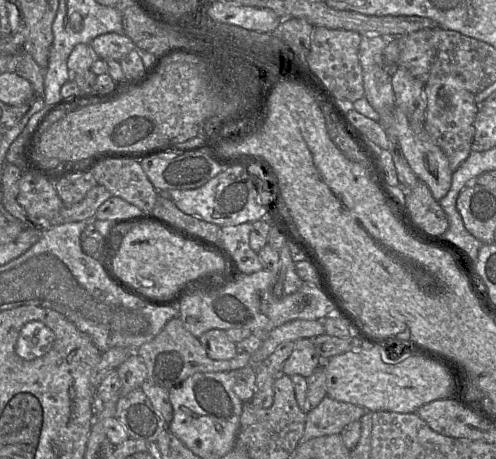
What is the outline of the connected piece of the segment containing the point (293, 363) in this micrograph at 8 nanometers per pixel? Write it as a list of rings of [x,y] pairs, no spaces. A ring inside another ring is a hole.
[[[302,338],[295,341],[292,353],[282,365],[282,371],[288,376],[299,374],[308,378],[322,362],[312,339]]]

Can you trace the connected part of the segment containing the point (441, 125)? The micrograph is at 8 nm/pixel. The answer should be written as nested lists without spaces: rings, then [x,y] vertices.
[[[437,75],[424,83],[423,91],[426,98],[426,118],[424,128],[431,140],[445,153],[452,172],[468,158],[472,151],[474,137],[474,121],[480,106],[475,102],[475,95],[465,88],[463,81],[454,75]]]

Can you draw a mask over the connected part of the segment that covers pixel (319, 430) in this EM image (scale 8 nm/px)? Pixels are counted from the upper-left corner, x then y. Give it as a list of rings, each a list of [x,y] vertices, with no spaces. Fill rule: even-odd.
[[[326,396],[306,413],[304,432],[299,443],[316,437],[340,434],[348,424],[360,420],[365,412],[358,405]]]

